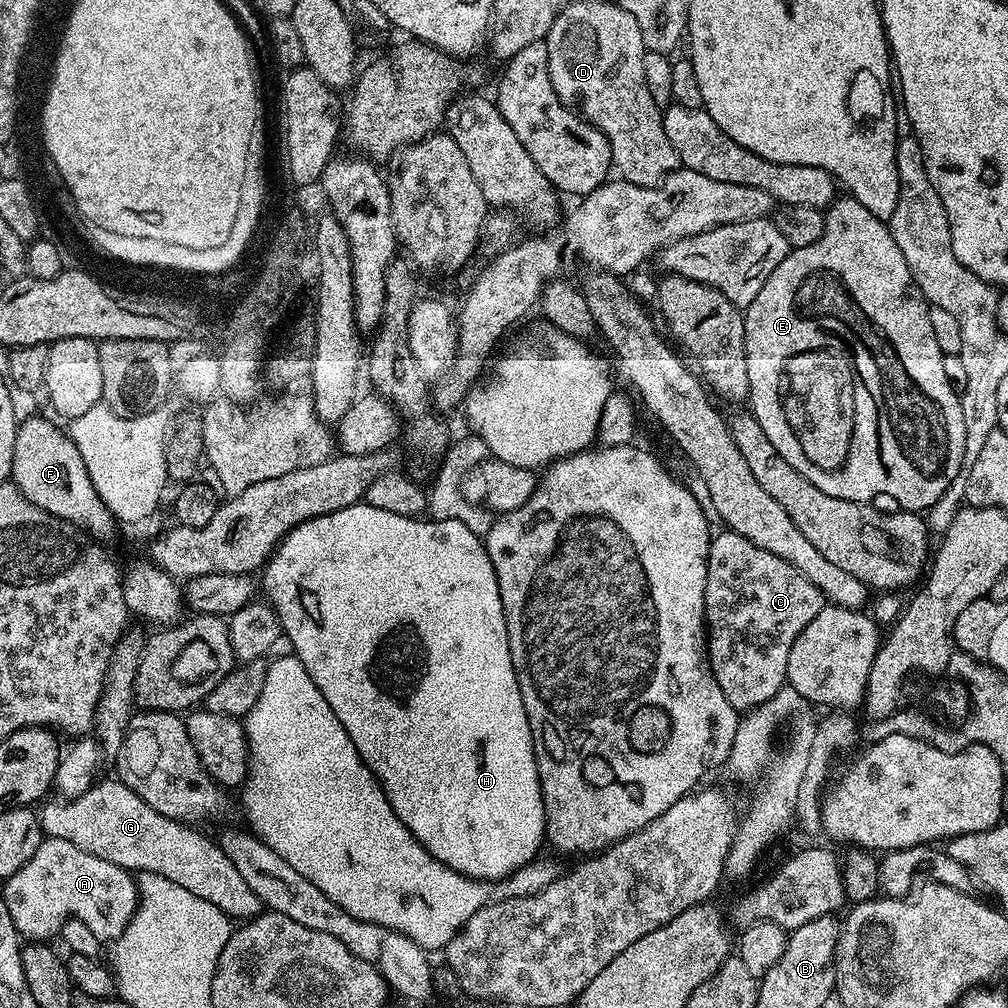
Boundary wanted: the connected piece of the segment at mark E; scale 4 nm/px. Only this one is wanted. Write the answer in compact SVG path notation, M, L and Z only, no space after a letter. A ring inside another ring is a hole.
M844 194L833 200L824 212L822 236L810 246L791 249L788 256L778 262L778 270L774 270L774 274L766 278L766 286L758 290L758 298L754 298L754 302L750 302L744 312L746 370L750 370L747 403L751 414L762 426L778 454L802 478L814 482L814 486L818 486L822 494L859 504L875 501L875 496L889 496L900 503L897 505L901 509L919 513L934 507L964 468L966 422L962 422L960 393L954 390L954 386L950 386L950 378L946 378L945 354L938 346L938 338L934 338L934 330L930 327L929 307L929 302L914 282L910 266L906 266L906 258L902 258L902 250L898 250L898 242L894 242L894 234L887 223L870 214L870 210L862 206L862 202Z

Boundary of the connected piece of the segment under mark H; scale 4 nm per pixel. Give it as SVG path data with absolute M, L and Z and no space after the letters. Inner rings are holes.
M361 502L350 506L346 510L338 510L329 516L319 516L313 520L307 520L304 524L293 528L284 537L282 546L277 547L268 563L264 565L262 575L264 575L264 584L268 587L269 597L267 596L267 599L272 607L276 609L276 617L280 620L283 635L286 637L286 640L288 636L289 642L292 643L291 651L302 662L302 666L306 666L306 672L310 674L314 686L318 686L318 690L322 690L322 698L326 698L326 702L330 702L334 714L338 714L338 722L342 722L346 734L350 734L350 742L354 742L354 746L358 750L364 765L376 775L376 780L382 786L382 790L386 794L394 814L398 814L398 818L407 826L410 834L414 834L414 838L418 838L420 845L431 856L438 858L440 862L450 866L456 872L469 876L471 880L499 882L511 876L513 872L517 872L518 869L529 867L533 863L531 860L539 854L540 847L545 847L546 844L544 794L540 785L540 771L536 765L536 741L532 738L530 722L526 718L526 706L520 693L518 678L516 677L516 667L512 664L512 655L508 645L508 631L506 630L506 618L504 617L504 607L502 606L502 594L498 588L496 571L490 562L490 554L484 548L481 537L473 533L461 521L438 521L431 518L399 516L398 514L390 514L390 510L378 510L374 506L367 504L367 502Z

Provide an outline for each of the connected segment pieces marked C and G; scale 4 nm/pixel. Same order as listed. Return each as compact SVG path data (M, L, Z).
M723 530L711 537L708 545L708 573L706 574L706 594L704 595L704 618L706 621L706 651L708 664L712 667L726 702L734 706L737 713L747 714L760 704L765 704L780 688L785 687L790 662L790 646L814 622L814 618L824 607L824 595L790 562L754 546L750 538L731 530Z
M111 778L112 780L106 780L103 782L99 781L94 784L92 788L86 792L83 792L78 797L71 798L55 798L56 800L50 802L47 801L42 807L43 810L39 811L40 827L41 831L47 836L62 838L64 841L72 842L74 845L78 846L82 850L86 850L87 853L94 854L95 857L102 858L103 861L113 862L114 865L118 865L120 868L127 868L131 872L152 872L158 873L160 876L169 878L172 882L177 882L178 886L182 886L184 890L190 891L193 899L202 900L210 902L211 905L218 906L222 910L225 916L234 920L249 920L255 919L263 911L263 904L260 901L252 888L248 886L247 882L244 881L242 874L239 873L238 868L234 866L234 862L230 861L230 858L226 857L226 854L220 848L219 843L215 839L210 840L208 837L204 836L202 833L192 829L191 825L181 822L179 820L174 820L166 818L165 815L159 814L149 803L146 803L142 798L138 797L138 794L130 790L128 786L122 783L118 778Z

